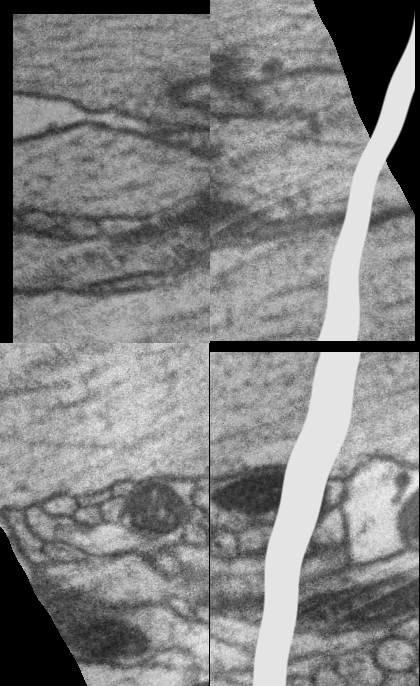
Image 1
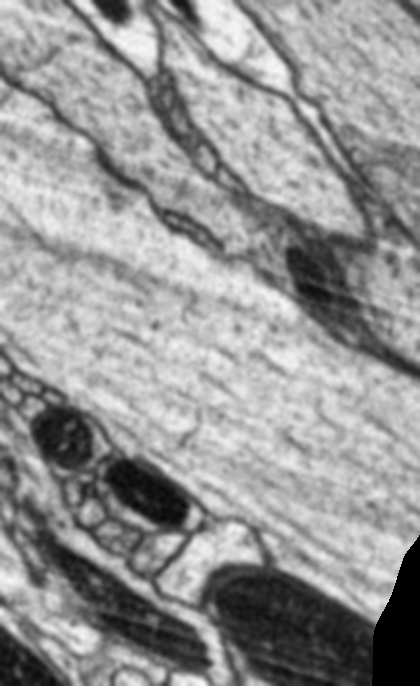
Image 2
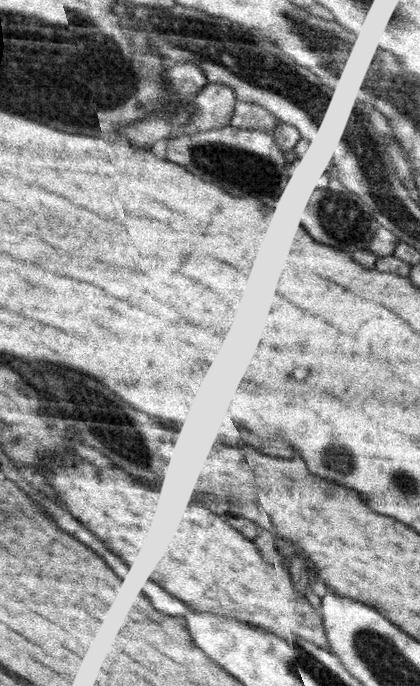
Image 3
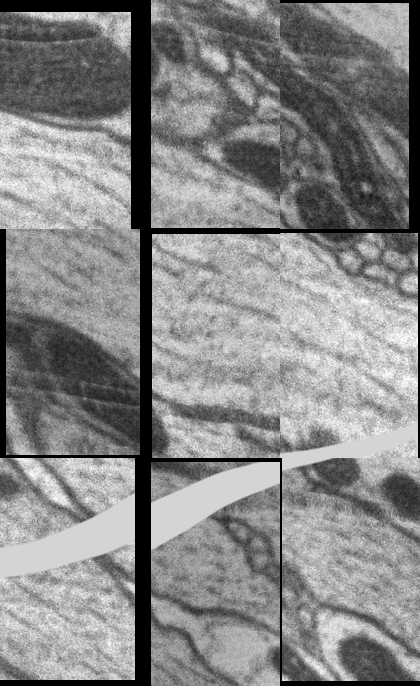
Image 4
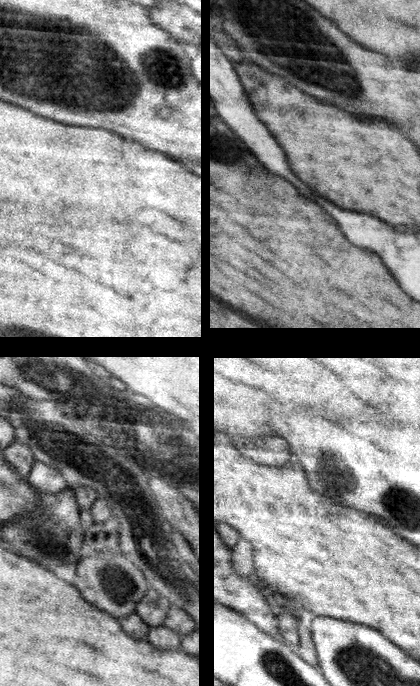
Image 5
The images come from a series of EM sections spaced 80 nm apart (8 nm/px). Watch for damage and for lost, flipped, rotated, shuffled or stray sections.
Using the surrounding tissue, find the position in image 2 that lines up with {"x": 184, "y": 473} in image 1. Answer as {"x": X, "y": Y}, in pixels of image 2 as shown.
{"x": 111, "y": 436}

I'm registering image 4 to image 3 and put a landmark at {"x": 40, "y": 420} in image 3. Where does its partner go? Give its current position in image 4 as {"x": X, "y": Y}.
{"x": 48, "y": 395}

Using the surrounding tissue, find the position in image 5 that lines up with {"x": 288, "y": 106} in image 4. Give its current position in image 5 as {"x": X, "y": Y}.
{"x": 81, "y": 476}

